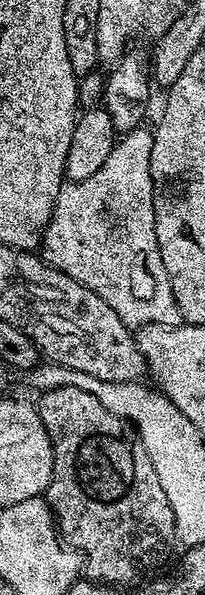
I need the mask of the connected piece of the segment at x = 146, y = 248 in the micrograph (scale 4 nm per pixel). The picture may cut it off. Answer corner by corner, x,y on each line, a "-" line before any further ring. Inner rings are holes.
130,129
116,142
103,167
82,181
66,180
59,191
55,211
45,229
43,238
44,260
55,266
63,275
71,275
83,287
95,291
119,319
130,327
142,325
180,325
181,312
171,291
171,279
167,267
163,267
163,255
159,255
159,243
155,239
155,203
151,179
151,147
153,129

